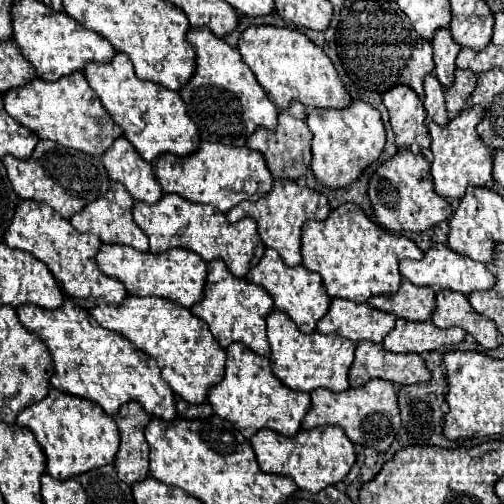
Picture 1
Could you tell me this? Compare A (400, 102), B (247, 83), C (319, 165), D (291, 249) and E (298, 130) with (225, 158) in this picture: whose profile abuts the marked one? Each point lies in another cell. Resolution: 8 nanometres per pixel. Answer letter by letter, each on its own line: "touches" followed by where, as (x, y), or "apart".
A: apart
B: touches (223, 143)
C: apart
D: touches (252, 201)
E: touches (263, 159)

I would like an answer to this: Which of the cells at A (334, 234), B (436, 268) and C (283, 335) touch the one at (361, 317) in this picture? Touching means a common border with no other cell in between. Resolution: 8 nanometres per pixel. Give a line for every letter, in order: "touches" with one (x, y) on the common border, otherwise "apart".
A: touches (349, 300)
B: apart
C: touches (336, 334)

